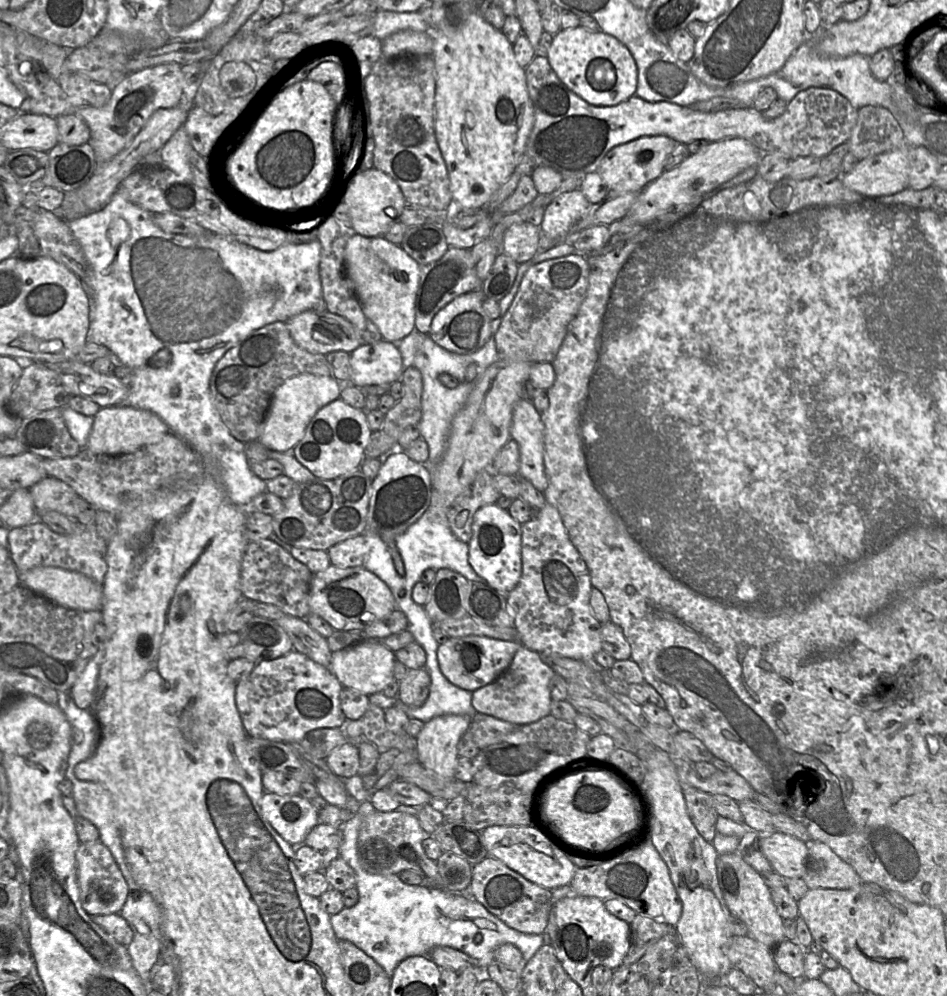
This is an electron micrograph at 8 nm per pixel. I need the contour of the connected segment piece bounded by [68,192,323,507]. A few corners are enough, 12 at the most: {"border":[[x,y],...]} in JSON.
{"border":[[115,192],[68,223],[120,405],[229,499],[267,491],[212,400],[223,355],[323,299],[321,244],[166,233]]}

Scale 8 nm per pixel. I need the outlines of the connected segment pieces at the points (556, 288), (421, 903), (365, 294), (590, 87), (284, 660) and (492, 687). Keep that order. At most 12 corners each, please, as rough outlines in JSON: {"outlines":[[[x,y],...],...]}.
{"outlines":[[[571,254],[531,266],[493,336],[505,360],[552,363],[585,297]],[[352,862],[358,903],[330,915],[392,977],[436,946],[480,963],[544,944],[470,894],[374,875]],[[349,232],[345,273],[384,341],[415,328],[421,266]],[[584,27],[553,35],[547,59],[594,106],[635,95],[629,49]],[[295,650],[236,681],[248,736],[342,728],[343,685]],[[522,645],[472,692],[476,712],[517,726],[550,715],[556,672]]]}

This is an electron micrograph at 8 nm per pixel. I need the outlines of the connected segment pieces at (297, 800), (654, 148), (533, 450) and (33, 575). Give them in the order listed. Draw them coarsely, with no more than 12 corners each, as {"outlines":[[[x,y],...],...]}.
{"outlines":[[[265,791],[260,809],[294,846],[319,823],[311,800]],[[644,136],[612,148],[597,173],[610,194],[639,193],[676,141]],[[532,401],[516,403],[510,436],[518,476],[543,493],[545,426]],[[39,566],[20,585],[74,610],[101,611],[102,586]]]}

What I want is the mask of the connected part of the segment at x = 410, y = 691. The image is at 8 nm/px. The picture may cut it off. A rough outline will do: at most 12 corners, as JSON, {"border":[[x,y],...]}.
{"border":[[425,668],[408,669],[399,681],[399,700],[420,707],[431,678]]}

